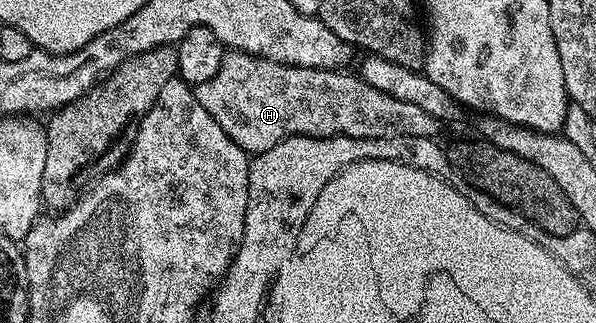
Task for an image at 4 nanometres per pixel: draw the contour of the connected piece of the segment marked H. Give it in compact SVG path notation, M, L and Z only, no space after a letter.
M236 50L226 51L218 73L210 81L196 85L195 91L199 106L247 154L266 152L292 136L436 137L443 128L442 122L422 107L380 92L360 75L280 64Z

